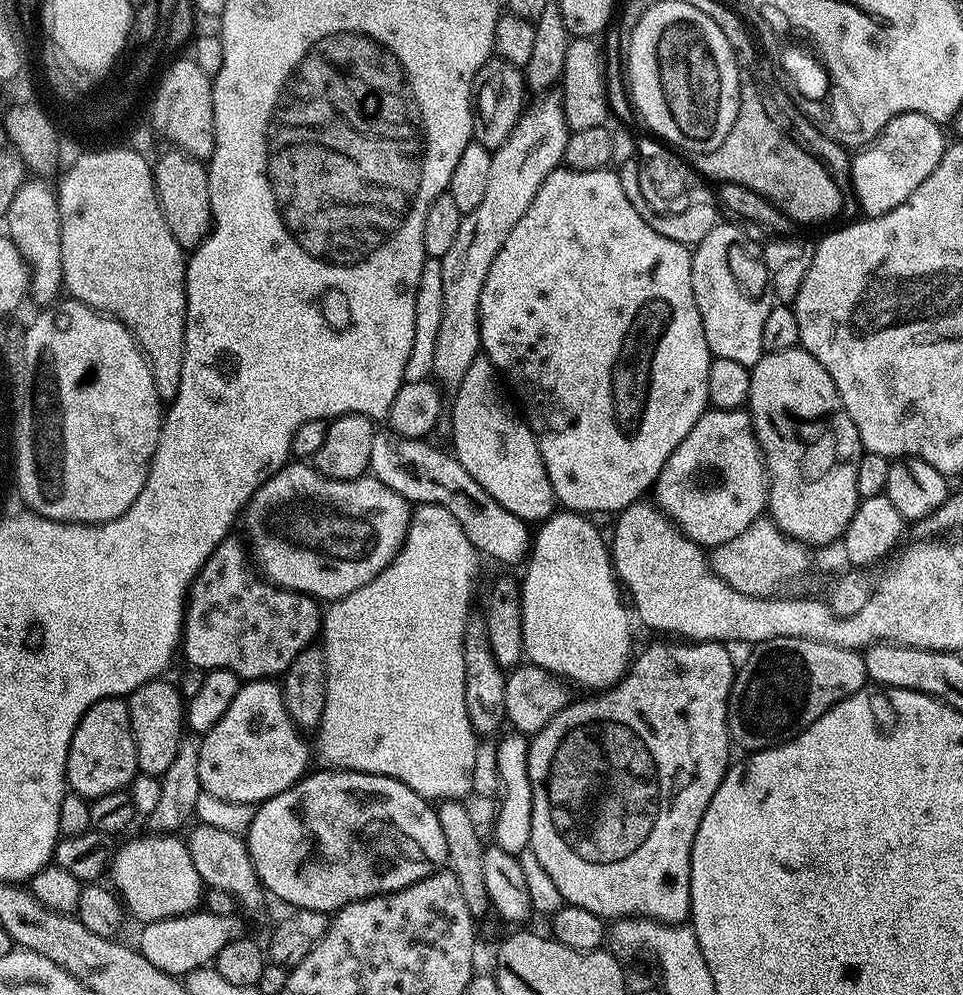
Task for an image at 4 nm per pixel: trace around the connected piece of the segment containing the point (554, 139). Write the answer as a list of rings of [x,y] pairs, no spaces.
[[[540,94],[520,114],[514,130],[495,149],[486,181],[486,195],[474,210],[463,213],[458,234],[450,250],[439,257],[442,266],[442,326],[438,330],[438,343],[434,346],[434,366],[431,375],[444,390],[455,390],[466,378],[470,362],[481,355],[480,299],[490,262],[494,262],[502,242],[510,238],[510,230],[518,226],[518,218],[530,210],[534,194],[546,182],[551,172],[564,163],[564,151],[569,127],[564,104],[559,95]]]

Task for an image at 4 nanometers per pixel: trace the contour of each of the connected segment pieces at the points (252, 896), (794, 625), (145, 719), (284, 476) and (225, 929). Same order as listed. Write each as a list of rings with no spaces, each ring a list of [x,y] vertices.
[[[195,825],[195,829],[186,838],[194,868],[205,887],[230,893],[237,905],[250,912],[258,911],[264,904],[266,892],[253,870],[253,862],[249,856],[247,843],[234,832],[219,830],[208,825]]]
[[[641,498],[634,501],[629,508],[619,513],[615,520],[612,536],[610,532],[612,567],[616,570],[617,581],[626,589],[626,596],[634,609],[635,619],[639,623],[641,620],[646,627],[653,628],[656,632],[673,632],[676,635],[673,637],[683,638],[688,642],[737,640],[740,644],[755,646],[774,638],[806,638],[810,642],[826,642],[830,646],[852,648],[852,636],[856,636],[856,620],[860,620],[858,614],[853,616],[834,614],[834,610],[824,598],[820,600],[757,598],[734,590],[729,584],[722,582],[718,574],[714,574],[709,553],[699,544],[695,544],[689,536],[684,535],[676,523],[665,512],[660,511],[651,499]]]
[[[157,678],[146,682],[127,697],[132,733],[136,739],[136,766],[146,776],[160,776],[169,768],[186,732],[186,701],[179,687],[166,681]]]
[[[289,462],[279,468],[266,483],[258,486],[256,493],[248,499],[248,505],[244,507],[242,513],[242,528],[244,524],[244,532],[248,535],[246,548],[250,553],[251,563],[254,565],[255,571],[268,583],[291,592],[300,592],[303,596],[311,596],[317,602],[331,602],[340,600],[346,594],[354,594],[354,590],[366,586],[366,582],[373,580],[395,558],[396,551],[404,544],[404,535],[408,529],[409,519],[410,504],[371,474],[365,474],[353,480],[335,480],[323,476],[311,463]]]
[[[206,910],[188,912],[184,916],[159,919],[145,924],[136,946],[148,962],[168,975],[186,976],[194,969],[209,965],[227,942],[243,937],[244,924],[239,915],[210,914]]]

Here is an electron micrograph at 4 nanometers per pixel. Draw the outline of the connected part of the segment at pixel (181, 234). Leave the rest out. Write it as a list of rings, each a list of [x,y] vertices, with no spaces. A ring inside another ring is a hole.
[[[167,150],[161,154],[152,164],[152,177],[158,194],[158,202],[162,210],[162,218],[166,218],[166,226],[170,226],[170,234],[180,244],[181,248],[191,250],[197,248],[209,232],[212,231],[212,207],[210,206],[210,182],[208,181],[208,169],[194,156],[187,156],[179,150]]]

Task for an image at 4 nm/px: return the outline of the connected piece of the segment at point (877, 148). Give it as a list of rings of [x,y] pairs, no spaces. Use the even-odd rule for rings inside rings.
[[[900,112],[881,130],[871,144],[852,156],[852,192],[865,217],[881,216],[906,202],[942,162],[946,147],[939,123],[926,114]]]

